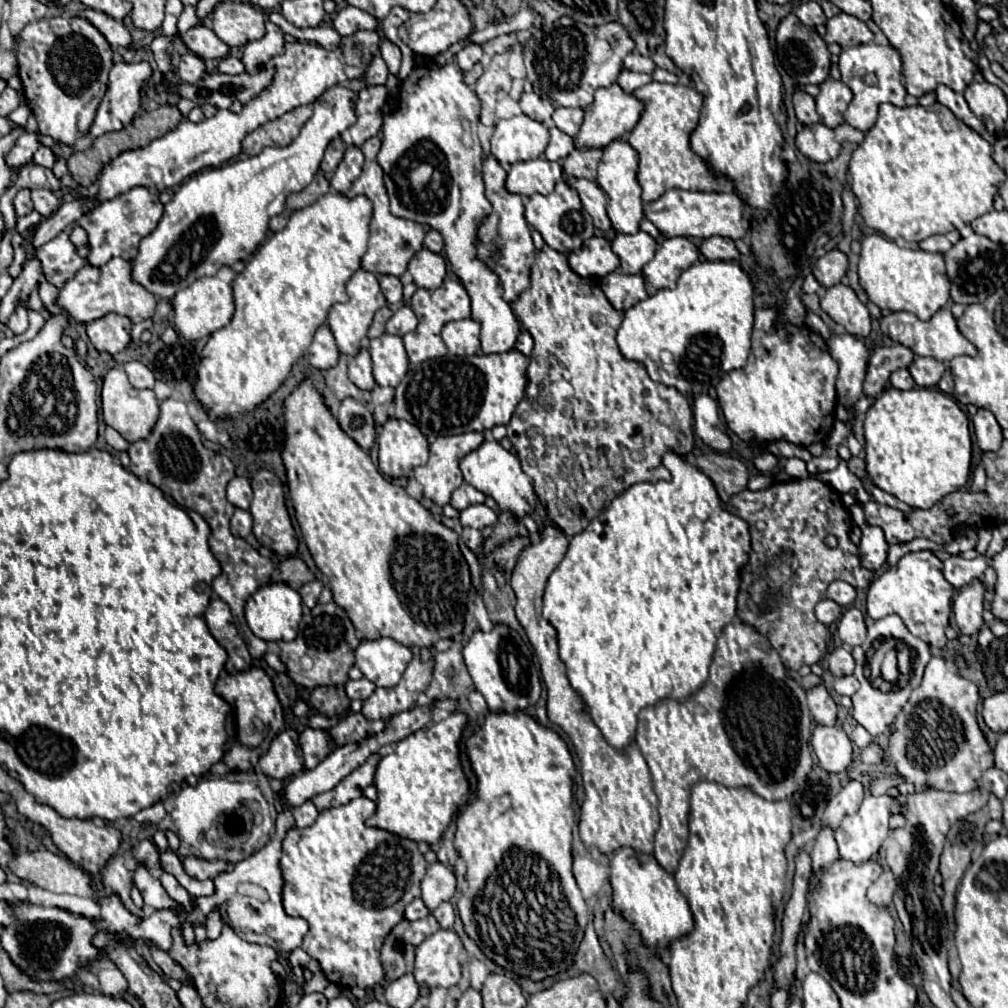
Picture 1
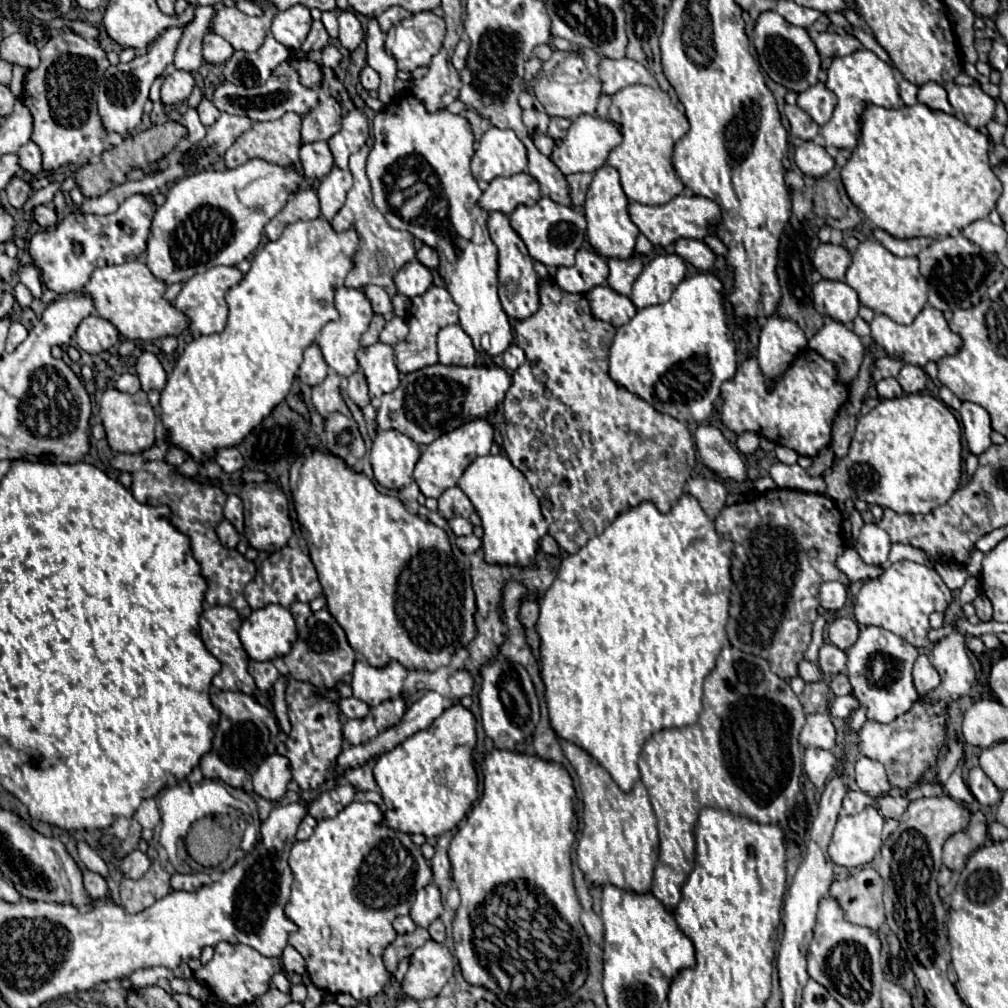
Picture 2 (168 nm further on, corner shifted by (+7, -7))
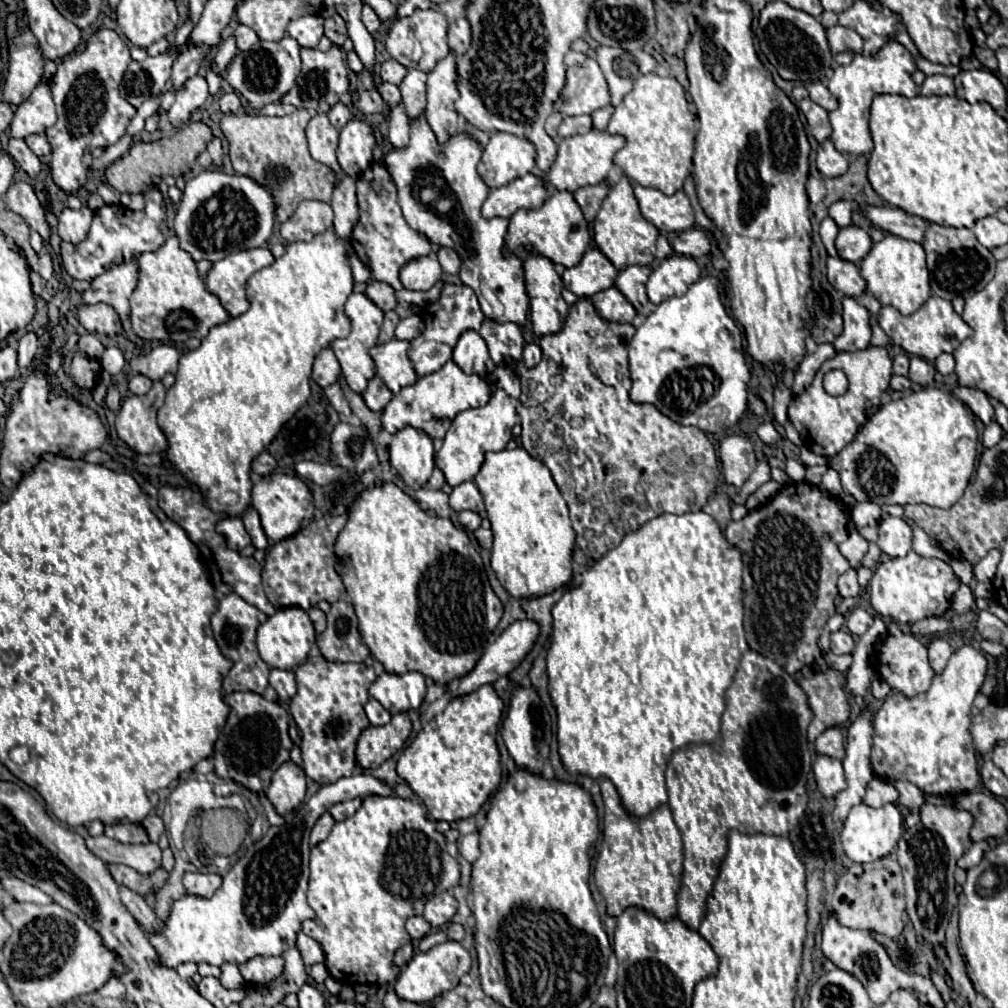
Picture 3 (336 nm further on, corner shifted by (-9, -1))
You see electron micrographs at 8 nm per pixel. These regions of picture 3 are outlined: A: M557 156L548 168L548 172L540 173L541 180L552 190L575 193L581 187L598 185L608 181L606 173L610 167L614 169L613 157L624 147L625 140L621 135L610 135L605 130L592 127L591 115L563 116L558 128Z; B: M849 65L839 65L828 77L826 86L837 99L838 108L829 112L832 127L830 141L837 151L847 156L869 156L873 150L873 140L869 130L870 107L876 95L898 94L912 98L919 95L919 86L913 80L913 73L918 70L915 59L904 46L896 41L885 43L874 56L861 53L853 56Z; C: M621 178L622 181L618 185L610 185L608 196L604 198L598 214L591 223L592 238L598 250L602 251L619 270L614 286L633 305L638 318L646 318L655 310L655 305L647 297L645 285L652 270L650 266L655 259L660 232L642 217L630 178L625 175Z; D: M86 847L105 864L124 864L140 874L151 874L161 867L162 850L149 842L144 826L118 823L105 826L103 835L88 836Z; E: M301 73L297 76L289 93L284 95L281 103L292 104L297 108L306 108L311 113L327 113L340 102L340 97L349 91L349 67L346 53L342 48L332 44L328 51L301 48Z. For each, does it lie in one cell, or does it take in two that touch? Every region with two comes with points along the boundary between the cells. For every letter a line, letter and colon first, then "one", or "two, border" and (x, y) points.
A: two, border (592, 129), (576, 134), (560, 139)
B: one
C: two, border (649, 268), (632, 264), (619, 271)
D: two, border (103, 835), (105, 834), (122, 843), (138, 844), (148, 842)
E: one

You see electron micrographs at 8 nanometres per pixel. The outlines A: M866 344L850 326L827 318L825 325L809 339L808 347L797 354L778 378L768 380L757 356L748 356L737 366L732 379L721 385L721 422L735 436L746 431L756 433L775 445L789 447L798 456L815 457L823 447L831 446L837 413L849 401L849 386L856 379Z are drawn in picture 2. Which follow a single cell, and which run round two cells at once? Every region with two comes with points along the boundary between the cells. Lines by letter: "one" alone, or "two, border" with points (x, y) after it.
A: two, border (807, 347), (812, 348), (828, 360), (835, 369), (835, 376), (848, 386)

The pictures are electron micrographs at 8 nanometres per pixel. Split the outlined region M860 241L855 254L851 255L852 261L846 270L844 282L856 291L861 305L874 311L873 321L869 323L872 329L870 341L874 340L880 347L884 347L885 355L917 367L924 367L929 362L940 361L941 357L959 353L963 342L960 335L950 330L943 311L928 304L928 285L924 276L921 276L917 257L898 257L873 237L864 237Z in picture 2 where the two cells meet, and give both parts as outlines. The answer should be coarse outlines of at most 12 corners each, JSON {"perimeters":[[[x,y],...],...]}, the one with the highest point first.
{"perimeters":[[[860,241],[844,282],[910,325],[928,304],[917,257]],[[930,304],[910,325],[875,314],[870,341],[917,367],[963,342]]]}

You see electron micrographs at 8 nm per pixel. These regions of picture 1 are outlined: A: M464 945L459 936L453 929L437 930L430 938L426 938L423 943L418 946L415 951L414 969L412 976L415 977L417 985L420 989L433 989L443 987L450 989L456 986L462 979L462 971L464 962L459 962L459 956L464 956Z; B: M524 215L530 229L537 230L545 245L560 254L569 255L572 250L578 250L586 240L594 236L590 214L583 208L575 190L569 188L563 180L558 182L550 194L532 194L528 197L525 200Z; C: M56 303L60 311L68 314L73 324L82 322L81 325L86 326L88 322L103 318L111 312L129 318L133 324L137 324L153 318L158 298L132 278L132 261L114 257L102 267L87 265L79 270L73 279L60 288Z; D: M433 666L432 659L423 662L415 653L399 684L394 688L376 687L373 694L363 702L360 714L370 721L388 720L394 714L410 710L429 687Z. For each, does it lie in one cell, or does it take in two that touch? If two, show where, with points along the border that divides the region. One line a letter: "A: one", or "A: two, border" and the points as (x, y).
A: one
B: one
C: one
D: one

